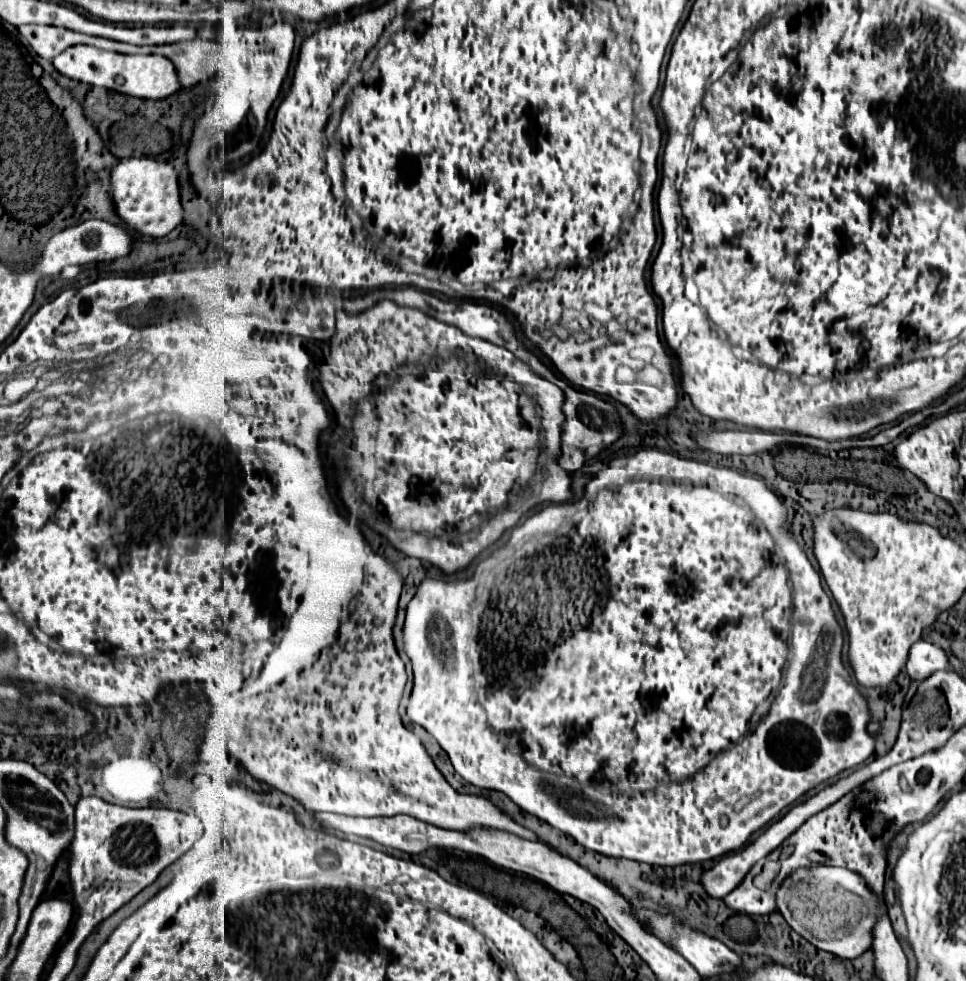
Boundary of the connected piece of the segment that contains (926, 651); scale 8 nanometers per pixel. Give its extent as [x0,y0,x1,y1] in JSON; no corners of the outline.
[906,639,948,679]

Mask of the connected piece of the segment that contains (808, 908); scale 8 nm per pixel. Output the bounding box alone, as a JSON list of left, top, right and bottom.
[776,865,878,959]

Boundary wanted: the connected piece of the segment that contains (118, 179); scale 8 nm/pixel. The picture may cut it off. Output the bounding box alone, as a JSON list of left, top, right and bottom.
[108,157,182,237]

